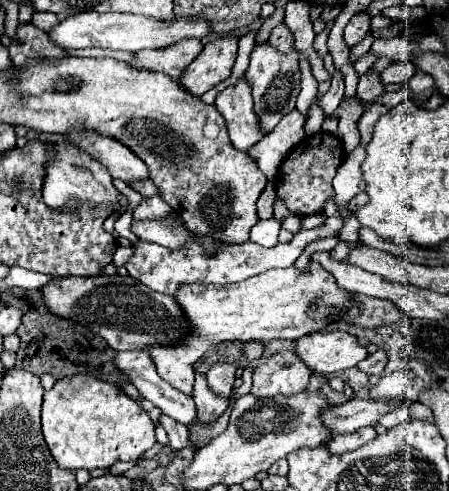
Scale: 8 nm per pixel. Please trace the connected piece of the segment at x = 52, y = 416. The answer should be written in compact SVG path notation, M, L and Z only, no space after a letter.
M89 374L61 378L43 396L41 408L45 442L61 468L109 468L117 460L137 460L157 444L155 424L149 414L115 384Z

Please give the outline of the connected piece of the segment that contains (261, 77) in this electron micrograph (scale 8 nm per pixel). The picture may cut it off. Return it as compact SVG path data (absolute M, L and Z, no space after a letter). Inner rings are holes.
M261 42L261 44L253 46L251 62L249 62L249 68L245 72L245 82L249 82L249 86L253 88L255 108L257 108L257 114L261 118L261 124L267 132L271 132L285 114L295 110L295 100L297 100L297 94L301 90L299 56L301 54L297 50L283 54L277 48L273 48L269 42Z

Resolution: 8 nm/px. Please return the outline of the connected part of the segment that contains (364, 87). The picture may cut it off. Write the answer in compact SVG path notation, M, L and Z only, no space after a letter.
M369 70L365 76L359 78L359 86L357 86L357 100L365 104L365 108L369 108L379 96L383 94L383 84L379 82L379 74Z

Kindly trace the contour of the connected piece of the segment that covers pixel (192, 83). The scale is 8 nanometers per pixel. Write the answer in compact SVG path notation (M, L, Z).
M223 36L211 40L203 46L201 54L187 66L181 86L187 86L189 92L201 96L225 78L231 76L231 68L237 58L239 36Z

